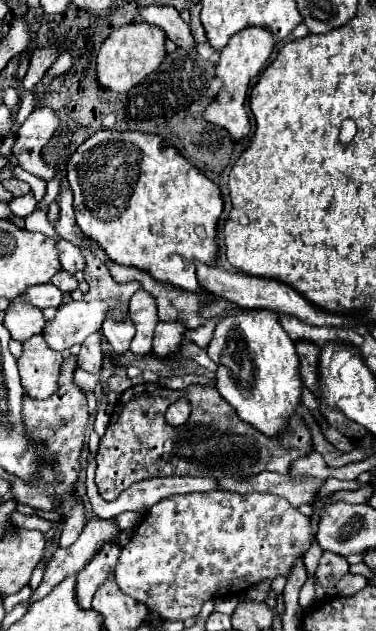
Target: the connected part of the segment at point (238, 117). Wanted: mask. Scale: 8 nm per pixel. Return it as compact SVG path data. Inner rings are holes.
M244 29L236 33L236 37L232 37L232 41L228 41L228 45L220 53L220 61L216 65L216 77L222 81L222 89L204 111L204 121L224 127L234 141L242 141L250 135L250 119L246 109L248 87L252 79L256 79L264 71L272 47L274 47L272 35L268 35L266 29Z

